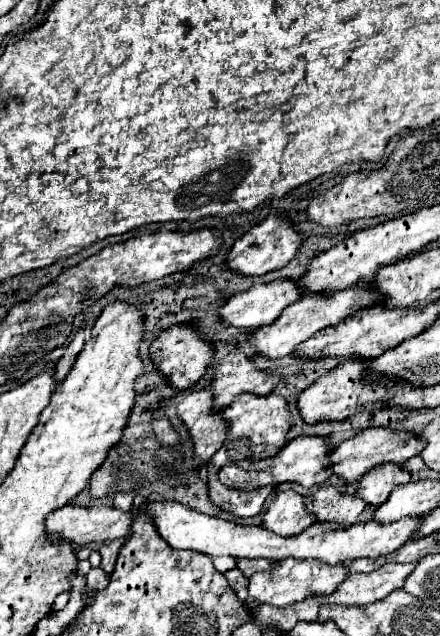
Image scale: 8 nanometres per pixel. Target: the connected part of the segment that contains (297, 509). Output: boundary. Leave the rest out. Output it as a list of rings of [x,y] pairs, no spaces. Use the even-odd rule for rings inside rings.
[[[288,489],[278,493],[270,501],[262,525],[268,527],[270,531],[278,531],[278,535],[282,537],[294,537],[302,533],[304,529],[308,529],[312,523],[314,519],[312,515],[306,513],[304,497]]]

